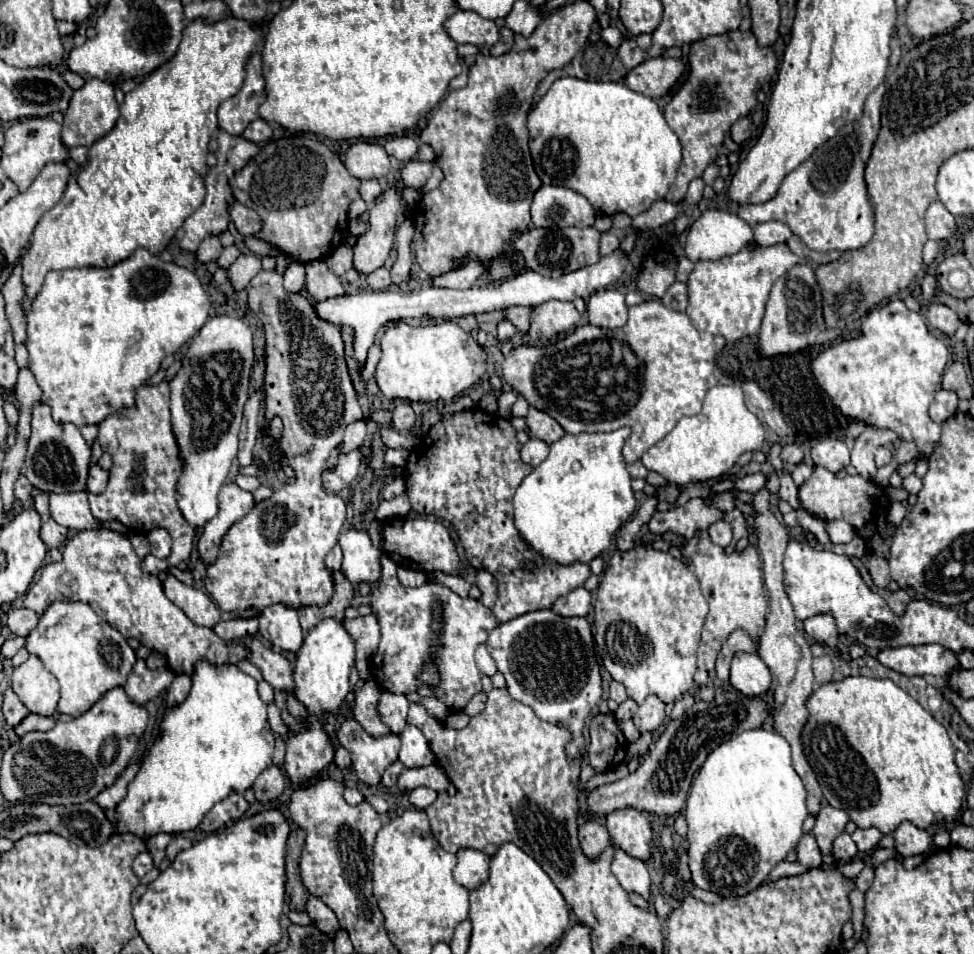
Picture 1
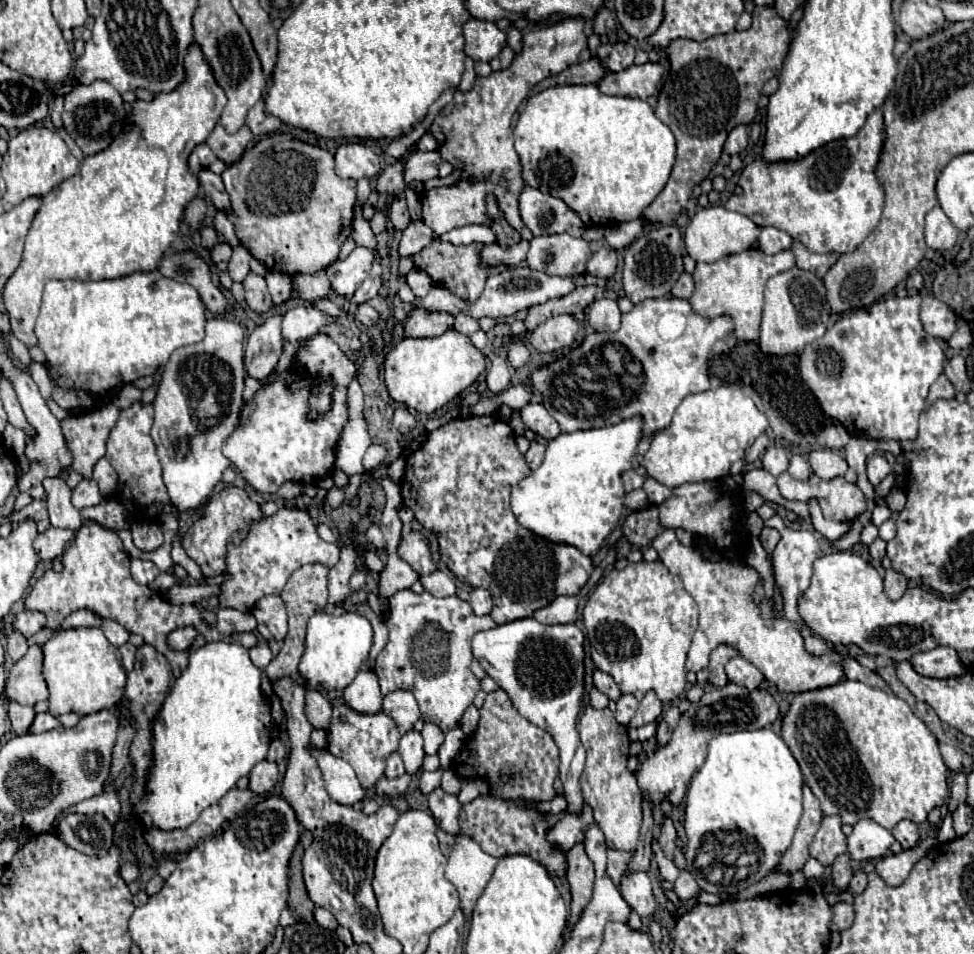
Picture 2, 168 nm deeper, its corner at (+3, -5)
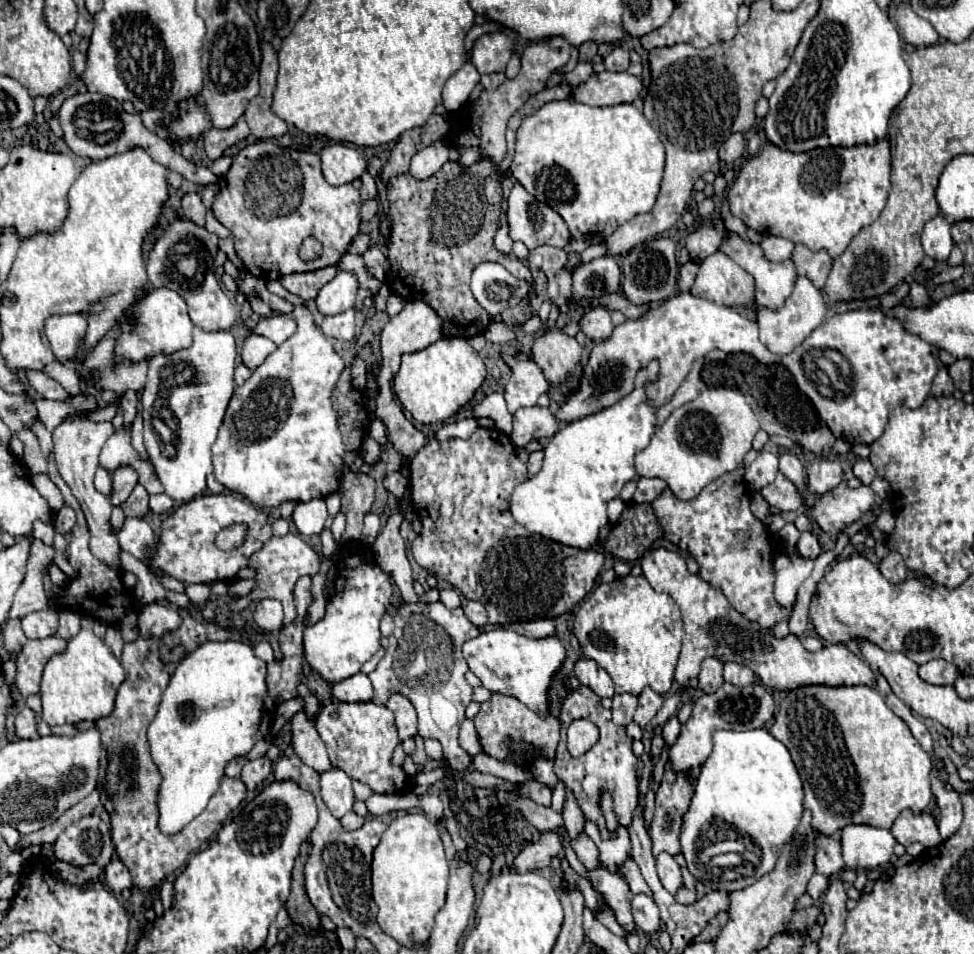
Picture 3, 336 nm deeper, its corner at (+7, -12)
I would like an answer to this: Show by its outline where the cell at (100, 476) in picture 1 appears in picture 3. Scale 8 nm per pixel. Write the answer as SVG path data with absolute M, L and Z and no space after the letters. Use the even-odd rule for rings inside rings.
M62 506L62 508L56 512L54 524L58 524L58 528L62 528L62 532L70 534L70 530L72 530L74 524L76 524L76 512L74 512L70 506Z

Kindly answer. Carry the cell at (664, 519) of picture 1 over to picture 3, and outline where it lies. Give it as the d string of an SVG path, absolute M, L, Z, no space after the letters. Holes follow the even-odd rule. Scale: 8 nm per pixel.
M738 468L738 472L722 474L720 478L712 480L700 492L700 496L696 496L694 500L688 500L688 502L678 500L666 488L666 492L662 492L662 496L658 496L658 500L654 500L652 506L654 506L654 512L658 516L658 524L664 528L664 538L678 544L682 550L688 550L696 558L696 562L700 564L700 576L706 582L714 584L714 588L720 588L724 592L724 596L730 600L730 604L744 618L758 622L762 628L770 628L780 620L788 620L790 612L786 612L784 608L778 608L774 594L772 594L774 548L772 548L768 532L762 532L764 524L760 520L756 520L750 512L750 496L748 496L748 488L744 484L744 468Z

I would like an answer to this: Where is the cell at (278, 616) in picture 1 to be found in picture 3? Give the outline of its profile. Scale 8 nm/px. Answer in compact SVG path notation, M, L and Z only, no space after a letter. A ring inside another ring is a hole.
M260 600L254 608L254 622L266 630L266 632L274 632L282 628L282 604L278 600Z

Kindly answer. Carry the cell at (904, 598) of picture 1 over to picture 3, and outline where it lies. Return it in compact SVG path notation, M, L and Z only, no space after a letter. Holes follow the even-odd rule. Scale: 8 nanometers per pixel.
M888 554L882 562L880 562L880 572L882 572L882 576L890 582L890 584L900 584L902 580L906 580L906 576L908 576L908 572L906 572L906 568L904 568L904 564L902 564L902 556L898 556L898 554Z

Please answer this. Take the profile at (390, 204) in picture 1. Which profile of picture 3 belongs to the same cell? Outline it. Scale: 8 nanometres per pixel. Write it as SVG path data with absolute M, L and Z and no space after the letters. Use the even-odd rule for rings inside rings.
M340 270L334 280L330 280L316 296L316 304L318 304L318 310L324 314L324 316L330 316L330 314L340 314L348 308L354 306L354 300L356 300L356 294L358 294L358 280L352 272L346 272L346 270Z

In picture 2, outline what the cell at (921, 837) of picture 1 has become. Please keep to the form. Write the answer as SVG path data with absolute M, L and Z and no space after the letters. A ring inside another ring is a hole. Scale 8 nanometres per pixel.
M908 819L900 821L900 823L892 829L892 835L896 837L896 841L898 841L904 849L912 849L912 847L918 843L918 839L920 839L920 835L918 835L918 825L912 823L912 821L908 821Z

